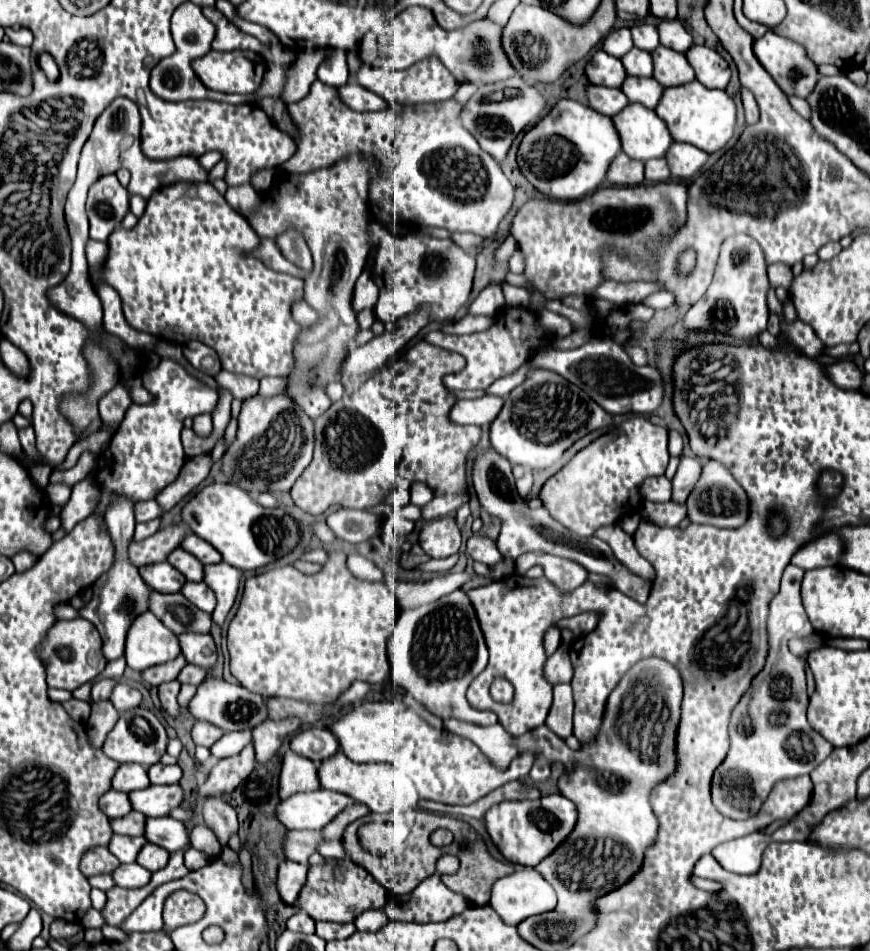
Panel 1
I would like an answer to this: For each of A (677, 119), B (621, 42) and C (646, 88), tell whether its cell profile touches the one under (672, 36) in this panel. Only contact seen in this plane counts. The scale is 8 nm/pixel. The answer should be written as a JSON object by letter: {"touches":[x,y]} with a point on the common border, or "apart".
{"A":"apart","B":"apart","C":"apart"}

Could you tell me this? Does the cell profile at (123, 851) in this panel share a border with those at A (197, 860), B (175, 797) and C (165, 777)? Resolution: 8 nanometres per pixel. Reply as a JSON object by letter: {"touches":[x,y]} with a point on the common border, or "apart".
{"A":"apart","B":"apart","C":"apart"}

